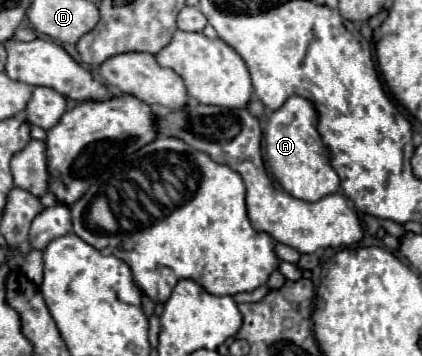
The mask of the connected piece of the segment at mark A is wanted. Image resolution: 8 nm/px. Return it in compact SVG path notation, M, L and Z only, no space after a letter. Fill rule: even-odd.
M294 95L278 111L274 111L263 130L262 142L273 179L292 197L312 203L338 191L340 179L330 165L328 151L318 133L318 113L310 99Z

